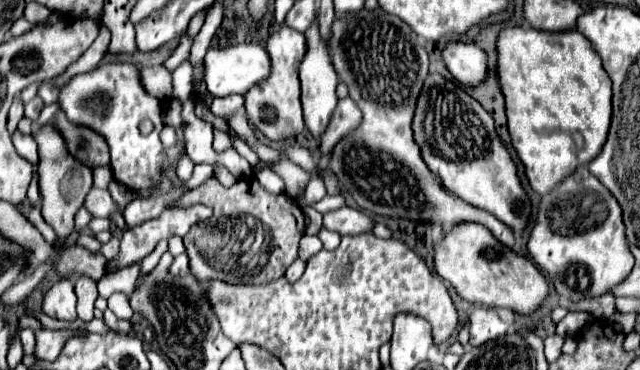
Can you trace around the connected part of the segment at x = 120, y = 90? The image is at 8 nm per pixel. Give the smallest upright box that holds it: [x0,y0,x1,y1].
[60,63,166,199]

